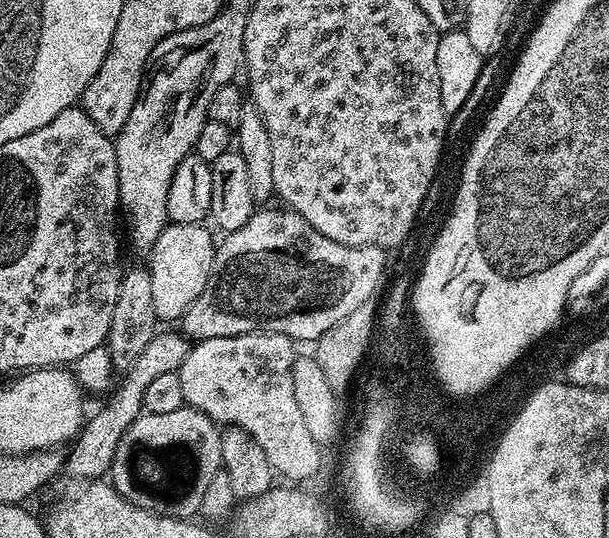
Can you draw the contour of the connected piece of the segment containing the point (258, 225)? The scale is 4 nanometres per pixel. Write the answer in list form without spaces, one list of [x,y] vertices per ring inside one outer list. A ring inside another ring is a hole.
[[[282,206],[270,207],[255,211],[254,216],[240,226],[240,230],[225,233],[215,247],[210,280],[200,298],[192,302],[180,321],[181,331],[191,341],[249,332],[275,332],[289,336],[295,342],[314,342],[324,334],[324,330],[332,330],[340,318],[348,318],[356,306],[375,299],[374,291],[386,268],[387,253],[383,249],[373,248],[370,244],[344,246],[340,242],[332,242],[332,238],[324,238],[320,230],[304,222],[300,214]]]

